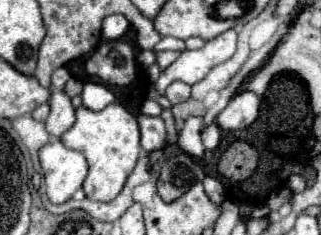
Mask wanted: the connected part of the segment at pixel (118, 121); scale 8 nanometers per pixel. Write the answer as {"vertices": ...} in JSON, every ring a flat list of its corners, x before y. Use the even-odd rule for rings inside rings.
{"vertices":[[112,103,102,111,90,111,84,105,76,109,76,123,60,139,68,149,84,153,88,161,88,175,84,179,84,193,94,201,112,201,126,183,140,157,140,129,136,117,120,103]]}

